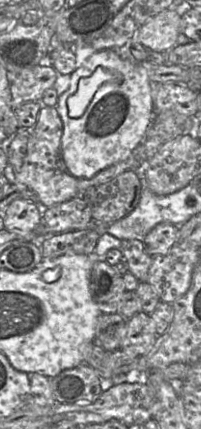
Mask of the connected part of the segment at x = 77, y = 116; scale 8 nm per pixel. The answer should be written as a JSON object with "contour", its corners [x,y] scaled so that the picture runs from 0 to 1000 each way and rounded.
{"contour":[[[453,107],[363,110],[378,161],[343,205],[289,226],[284,259],[313,291],[303,357],[338,399],[378,415],[453,415],[498,399],[637,371],[716,319],[761,277],[756,203],[697,147],[607,133],[557,114],[468,117]]]}

